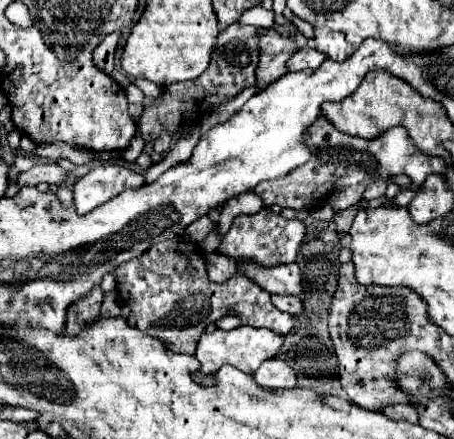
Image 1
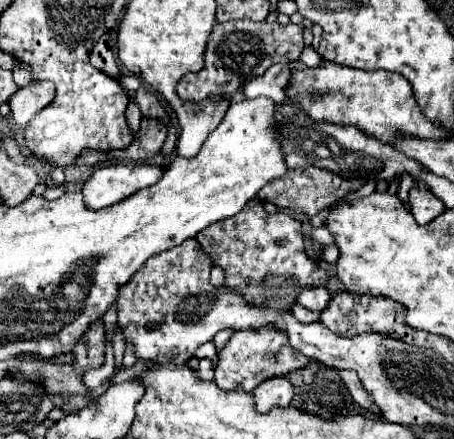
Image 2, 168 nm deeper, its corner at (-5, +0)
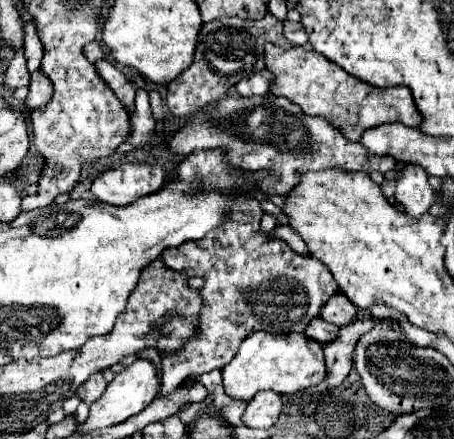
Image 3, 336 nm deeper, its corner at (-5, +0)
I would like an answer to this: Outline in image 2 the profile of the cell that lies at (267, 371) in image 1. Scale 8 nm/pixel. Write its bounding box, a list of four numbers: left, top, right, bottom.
[253,377,295,413]

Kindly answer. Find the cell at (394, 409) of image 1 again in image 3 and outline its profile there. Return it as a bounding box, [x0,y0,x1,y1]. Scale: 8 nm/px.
[223,333,325,403]

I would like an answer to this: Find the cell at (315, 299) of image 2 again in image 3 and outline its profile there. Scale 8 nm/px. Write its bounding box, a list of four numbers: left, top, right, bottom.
[321,293,357,327]

